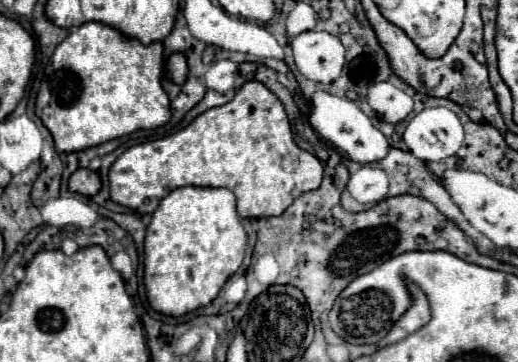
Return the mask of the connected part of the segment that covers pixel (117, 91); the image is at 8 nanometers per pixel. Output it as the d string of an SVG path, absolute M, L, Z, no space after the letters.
M94 21L70 29L68 37L56 47L50 63L46 65L44 81L36 97L36 115L52 133L56 149L60 153L84 151L138 129L154 129L164 125L170 119L170 99L160 85L162 63L162 41L142 45L136 39L122 37L116 29Z

